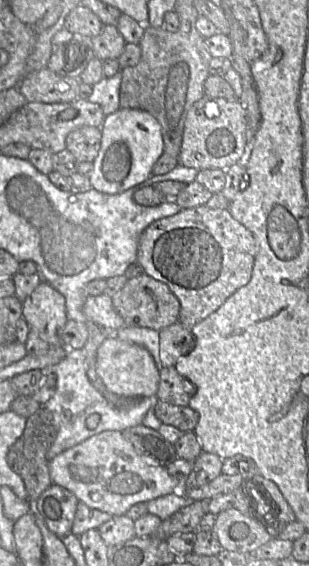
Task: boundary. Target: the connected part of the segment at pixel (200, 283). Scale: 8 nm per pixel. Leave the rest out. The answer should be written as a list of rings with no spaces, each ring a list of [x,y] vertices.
[[[202,205],[184,208],[175,215],[151,223],[139,238],[137,263],[144,273],[165,283],[178,298],[179,321],[191,331],[194,325],[215,312],[235,291],[250,281],[255,254],[254,236],[231,216],[228,209]]]

